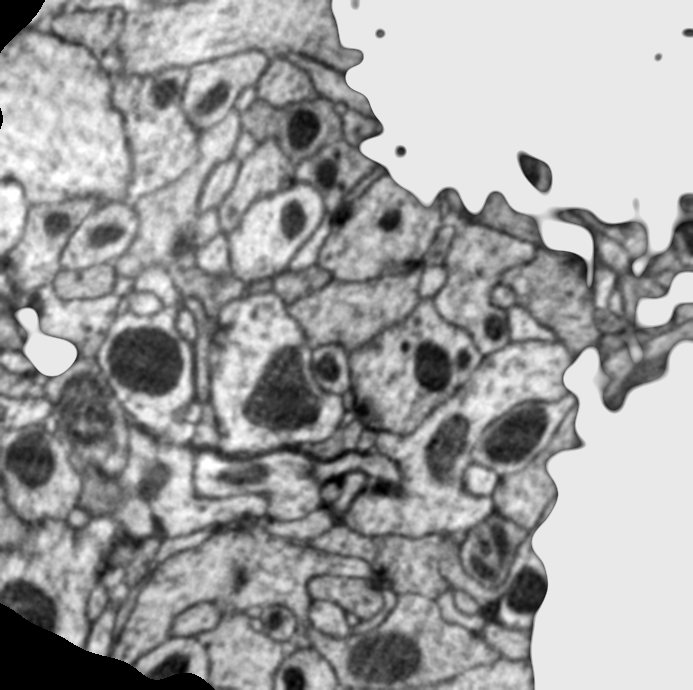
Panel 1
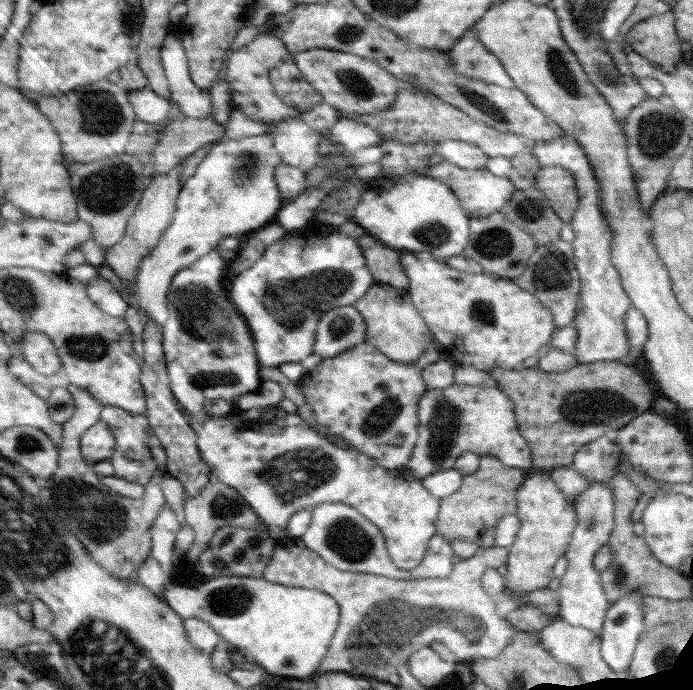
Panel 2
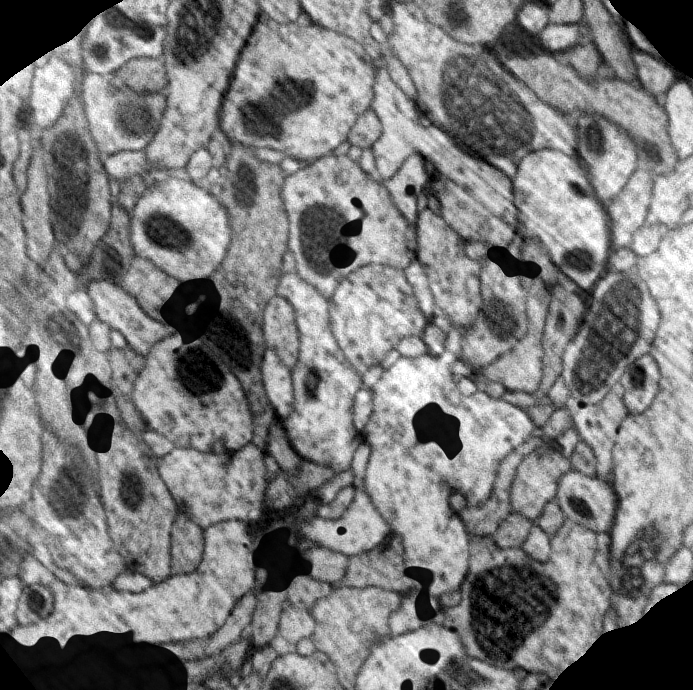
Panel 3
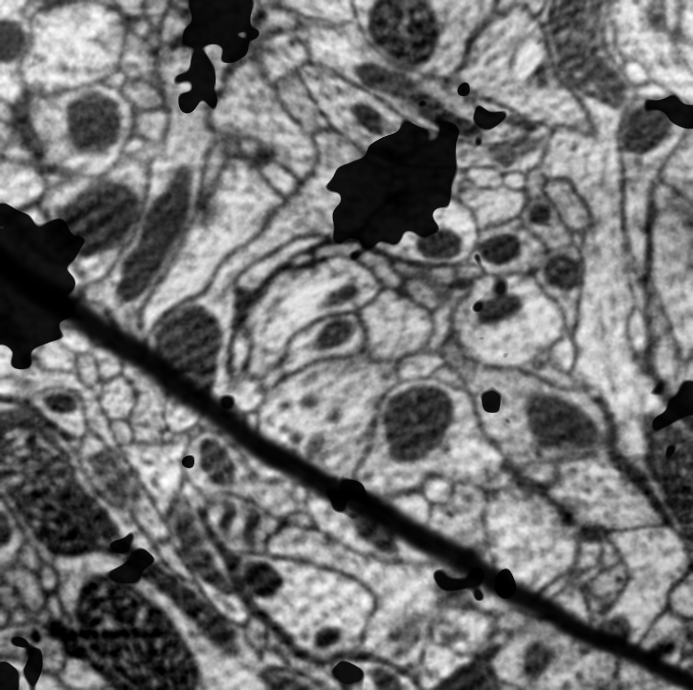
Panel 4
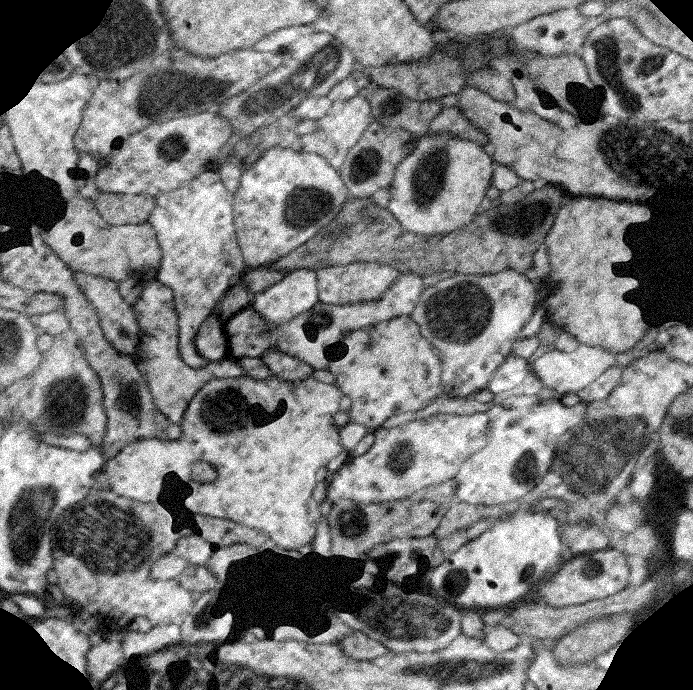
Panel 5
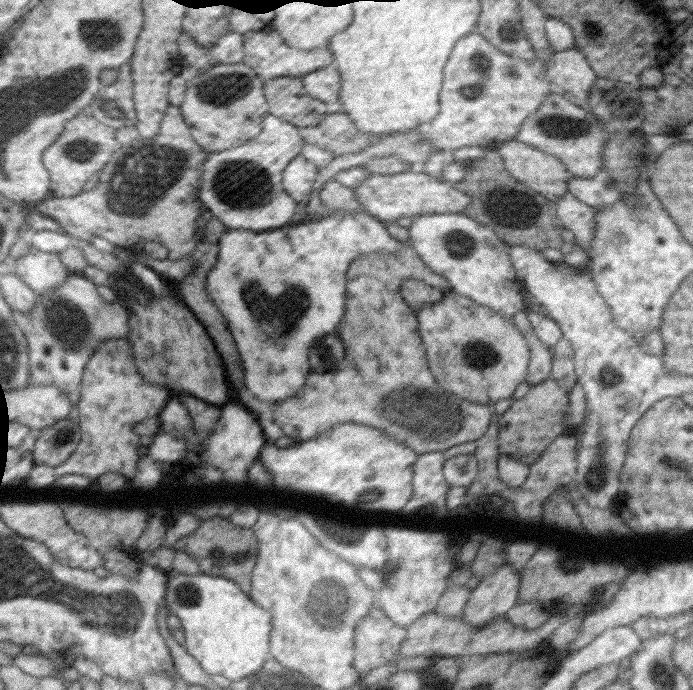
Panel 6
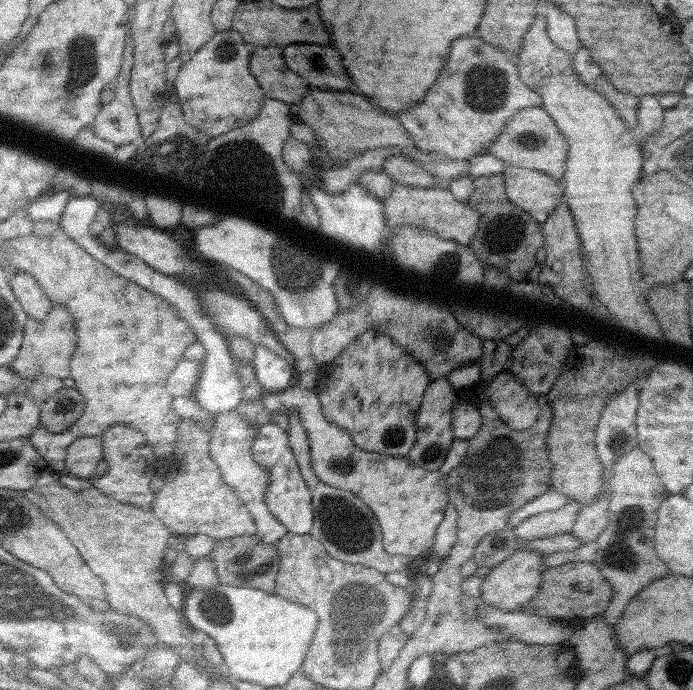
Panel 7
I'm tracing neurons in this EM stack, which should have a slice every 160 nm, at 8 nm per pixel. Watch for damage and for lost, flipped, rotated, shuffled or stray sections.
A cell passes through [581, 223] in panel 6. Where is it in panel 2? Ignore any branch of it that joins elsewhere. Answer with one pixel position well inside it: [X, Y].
[601, 325]

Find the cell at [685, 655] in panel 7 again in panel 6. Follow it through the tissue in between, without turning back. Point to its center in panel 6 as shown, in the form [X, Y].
[653, 673]

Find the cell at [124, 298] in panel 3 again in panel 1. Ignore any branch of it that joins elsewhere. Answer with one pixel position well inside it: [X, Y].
[269, 169]

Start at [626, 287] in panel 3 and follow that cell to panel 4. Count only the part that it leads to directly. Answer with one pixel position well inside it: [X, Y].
[189, 534]

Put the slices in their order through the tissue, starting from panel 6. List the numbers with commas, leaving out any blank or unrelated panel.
6, 7, 1, 2, 4, 5, 3

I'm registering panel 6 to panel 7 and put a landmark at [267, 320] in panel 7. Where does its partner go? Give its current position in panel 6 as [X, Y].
[239, 384]

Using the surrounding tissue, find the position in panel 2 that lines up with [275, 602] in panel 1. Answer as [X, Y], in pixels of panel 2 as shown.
[76, 398]

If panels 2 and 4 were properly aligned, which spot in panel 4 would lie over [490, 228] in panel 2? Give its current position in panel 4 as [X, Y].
[500, 238]

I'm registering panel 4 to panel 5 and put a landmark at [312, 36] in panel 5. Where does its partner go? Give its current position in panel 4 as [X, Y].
[536, 121]

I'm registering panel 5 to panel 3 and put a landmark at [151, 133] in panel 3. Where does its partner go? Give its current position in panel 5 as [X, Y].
[532, 124]

